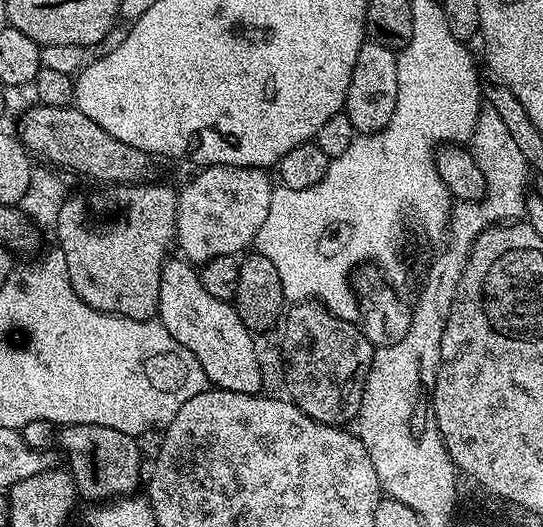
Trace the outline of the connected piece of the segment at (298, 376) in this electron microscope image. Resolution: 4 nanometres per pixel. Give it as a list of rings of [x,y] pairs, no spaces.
[[[301,300],[286,309],[283,328],[283,360],[287,363],[287,392],[291,403],[322,424],[346,425],[359,414],[363,387],[376,345],[369,342],[358,323],[342,320],[318,300]]]

